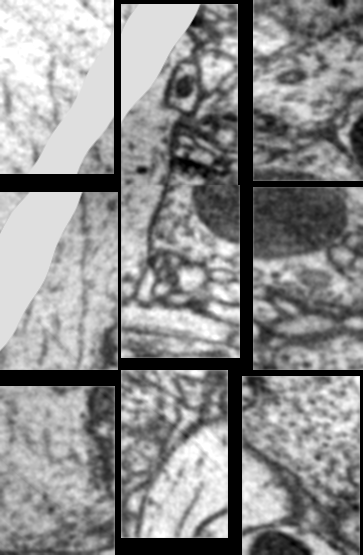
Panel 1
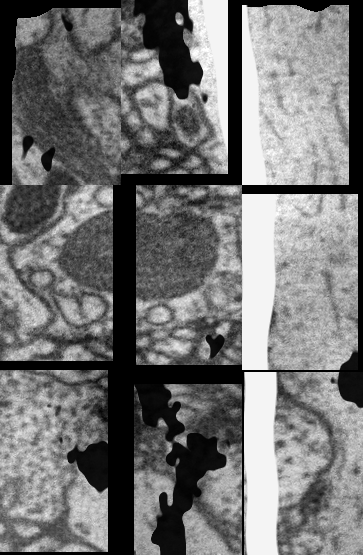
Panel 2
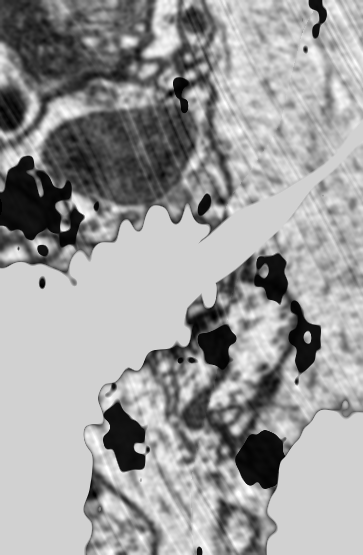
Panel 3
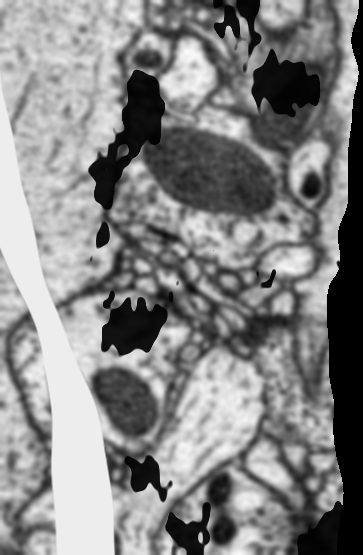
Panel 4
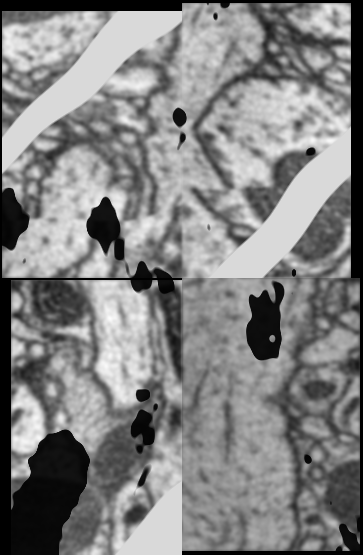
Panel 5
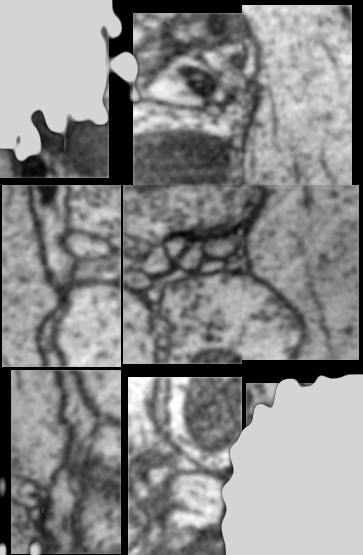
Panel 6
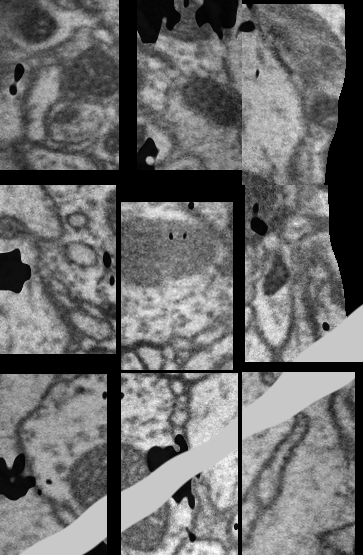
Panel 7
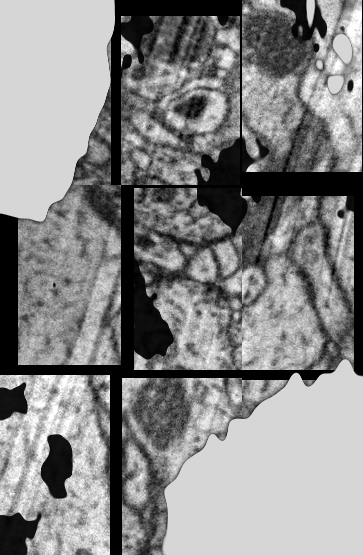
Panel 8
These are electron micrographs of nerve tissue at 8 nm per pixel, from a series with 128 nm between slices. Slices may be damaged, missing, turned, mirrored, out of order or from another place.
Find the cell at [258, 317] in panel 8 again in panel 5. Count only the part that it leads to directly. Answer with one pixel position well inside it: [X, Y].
[80, 210]

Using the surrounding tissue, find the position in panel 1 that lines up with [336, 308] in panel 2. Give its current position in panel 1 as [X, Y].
[81, 261]

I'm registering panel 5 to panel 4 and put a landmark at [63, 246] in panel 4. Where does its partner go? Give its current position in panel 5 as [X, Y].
[220, 26]

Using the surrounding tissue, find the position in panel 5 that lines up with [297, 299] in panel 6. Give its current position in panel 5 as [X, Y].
[204, 96]

